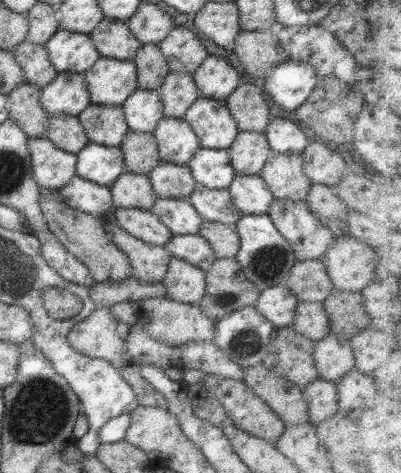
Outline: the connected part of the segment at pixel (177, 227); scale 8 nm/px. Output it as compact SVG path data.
M157 198L148 211L155 214L173 235L196 235L203 221L201 216L194 210L194 207L185 199Z

